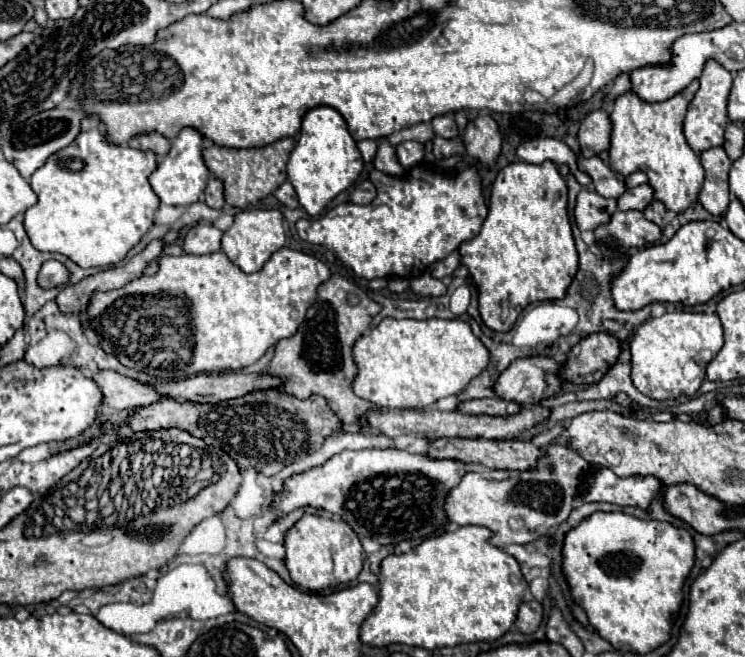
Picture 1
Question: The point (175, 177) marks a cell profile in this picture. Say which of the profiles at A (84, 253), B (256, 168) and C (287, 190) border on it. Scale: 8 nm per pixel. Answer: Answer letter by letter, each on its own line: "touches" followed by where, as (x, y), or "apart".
A: touches (150, 184)
B: touches (204, 163)
C: apart

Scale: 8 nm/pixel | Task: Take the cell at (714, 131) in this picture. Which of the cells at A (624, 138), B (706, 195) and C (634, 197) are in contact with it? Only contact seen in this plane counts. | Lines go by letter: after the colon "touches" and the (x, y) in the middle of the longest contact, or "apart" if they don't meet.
A: touches (684, 118)
B: touches (710, 147)
C: apart

